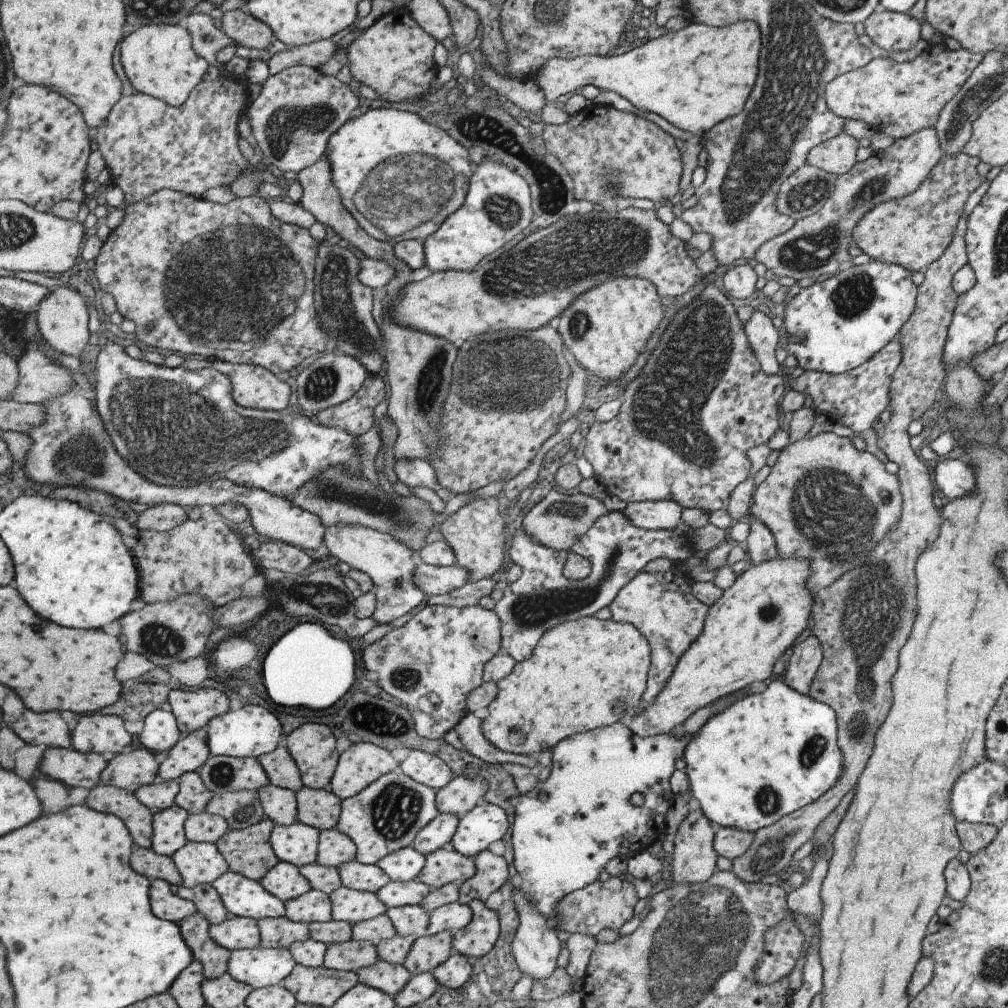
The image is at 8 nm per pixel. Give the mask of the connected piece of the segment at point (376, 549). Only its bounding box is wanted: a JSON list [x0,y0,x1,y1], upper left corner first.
[324,524,430,632]

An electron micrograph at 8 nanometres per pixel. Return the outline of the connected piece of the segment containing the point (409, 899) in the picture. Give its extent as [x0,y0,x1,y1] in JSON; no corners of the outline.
[377,879,432,908]

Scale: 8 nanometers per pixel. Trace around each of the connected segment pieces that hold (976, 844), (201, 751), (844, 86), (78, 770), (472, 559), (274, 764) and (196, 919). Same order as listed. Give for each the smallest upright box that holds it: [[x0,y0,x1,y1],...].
[[954,822,997,856],[159,726,211,781],[824,44,981,140],[40,747,109,791],[439,498,507,582],[259,747,305,792],[179,910,232,979]]

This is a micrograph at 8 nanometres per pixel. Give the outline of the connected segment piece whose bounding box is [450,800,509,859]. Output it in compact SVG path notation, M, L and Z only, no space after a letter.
M481 800L470 814L460 820L458 833L450 847L464 856L477 858L489 842L500 840L507 832L509 822L505 812Z

